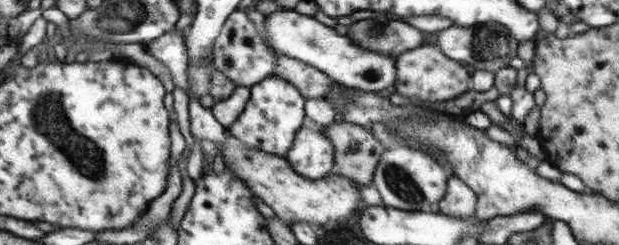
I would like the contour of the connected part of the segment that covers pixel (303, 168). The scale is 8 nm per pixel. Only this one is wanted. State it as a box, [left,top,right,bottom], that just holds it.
[286,119,335,179]

